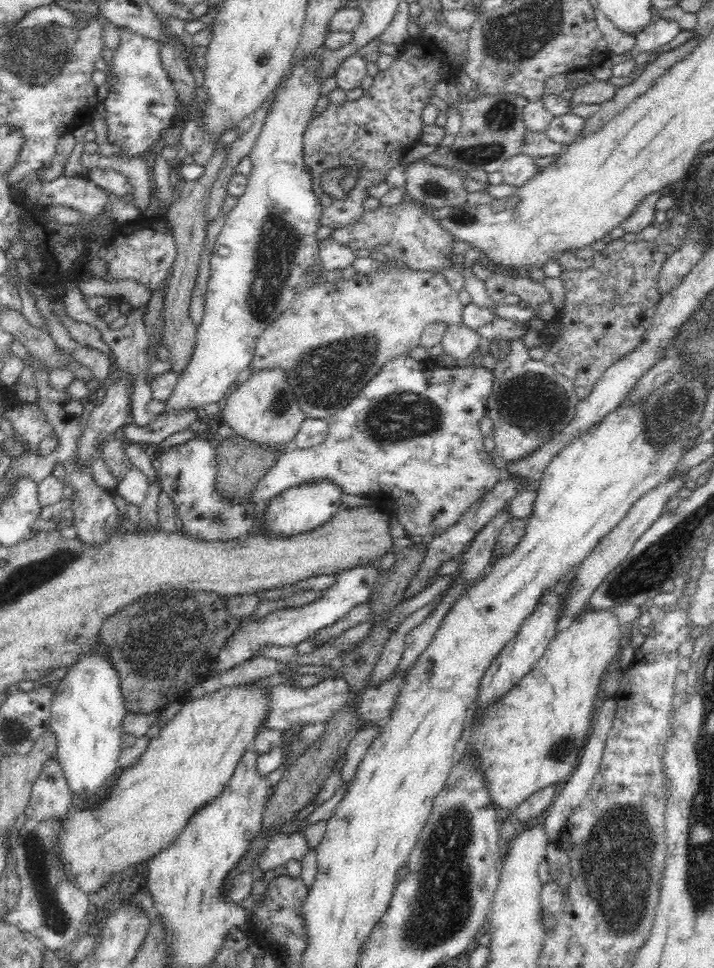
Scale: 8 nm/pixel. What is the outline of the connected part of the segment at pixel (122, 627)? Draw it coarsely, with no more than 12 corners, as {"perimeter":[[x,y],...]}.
{"perimeter":[[168,587],[99,627],[127,711],[183,700],[240,618]]}

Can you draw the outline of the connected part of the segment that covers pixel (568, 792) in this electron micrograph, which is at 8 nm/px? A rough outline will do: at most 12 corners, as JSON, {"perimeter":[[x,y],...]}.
{"perimeter":[[604,697],[578,765],[544,813],[550,841],[591,790],[618,705]]}

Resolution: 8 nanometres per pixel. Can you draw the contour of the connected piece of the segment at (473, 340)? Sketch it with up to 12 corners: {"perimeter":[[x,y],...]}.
{"perimeter":[[448,325],[440,344],[455,359],[478,358],[475,330]]}

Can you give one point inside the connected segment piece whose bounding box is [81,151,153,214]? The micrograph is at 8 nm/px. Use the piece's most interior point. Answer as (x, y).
(132, 168)

